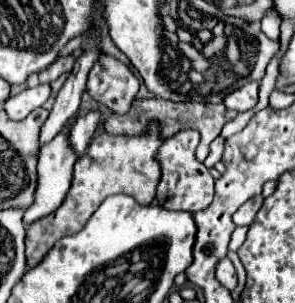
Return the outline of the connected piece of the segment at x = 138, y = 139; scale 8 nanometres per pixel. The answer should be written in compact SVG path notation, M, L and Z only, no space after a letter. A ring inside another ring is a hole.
M150 128L146 136L114 136L114 134L98 134L86 148L84 156L78 158L74 164L74 178L72 186L66 194L66 200L62 206L52 212L50 216L44 216L42 220L36 220L26 228L26 264L28 268L34 268L42 262L46 252L64 236L76 234L84 228L92 212L104 202L104 198L112 194L128 194L138 204L148 206L156 196L156 186L160 180L160 164L156 162L156 152L162 144L162 138L158 136L158 130Z

